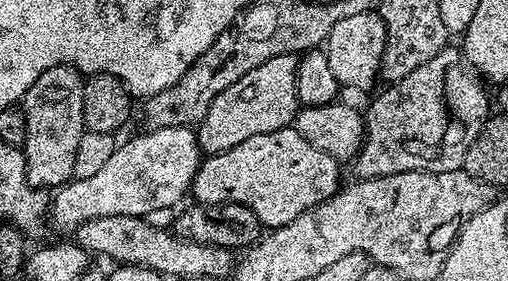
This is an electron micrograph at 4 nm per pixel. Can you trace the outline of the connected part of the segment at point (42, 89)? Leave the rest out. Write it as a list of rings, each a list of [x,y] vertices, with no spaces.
[[[71,65],[48,68],[24,96],[26,139],[22,146],[27,163],[27,181],[33,188],[54,189],[70,181],[74,156],[84,128],[84,77]]]

